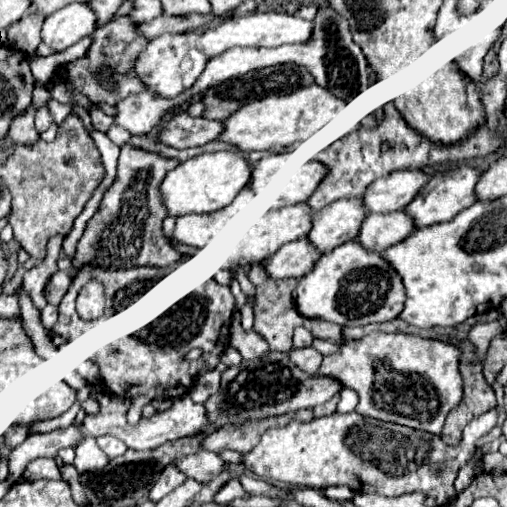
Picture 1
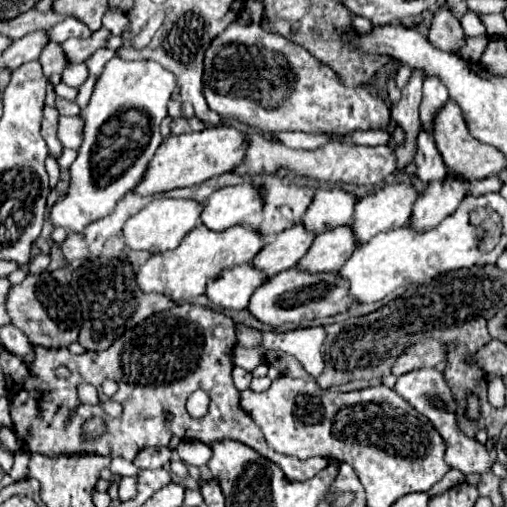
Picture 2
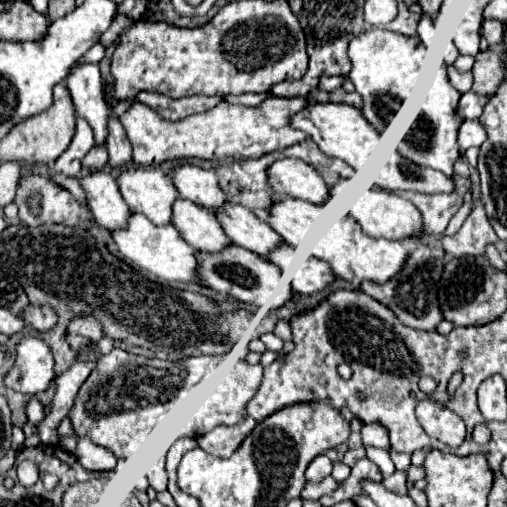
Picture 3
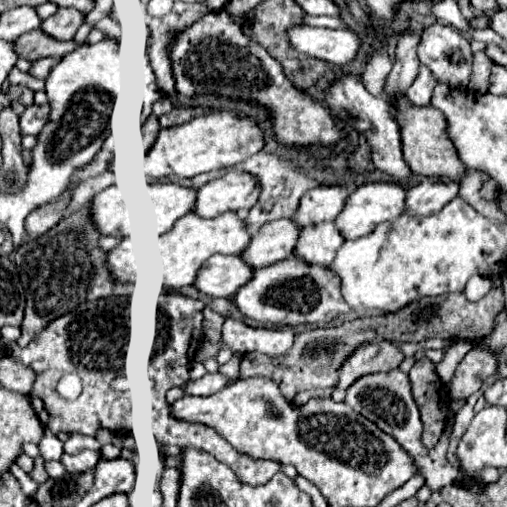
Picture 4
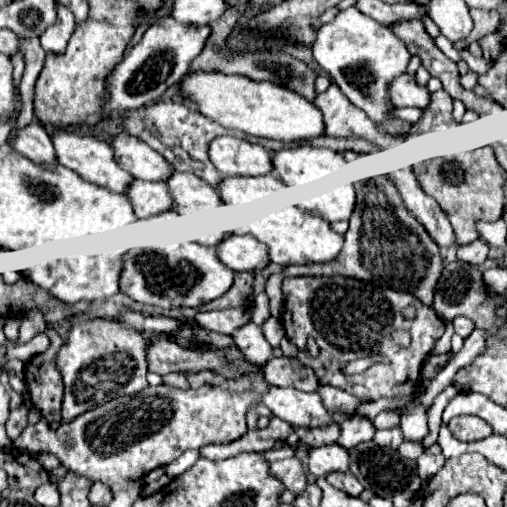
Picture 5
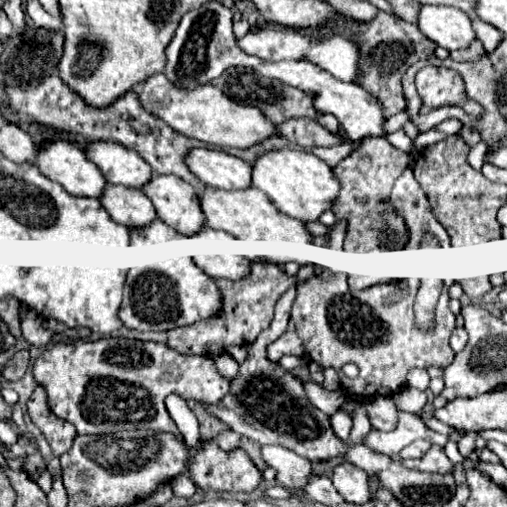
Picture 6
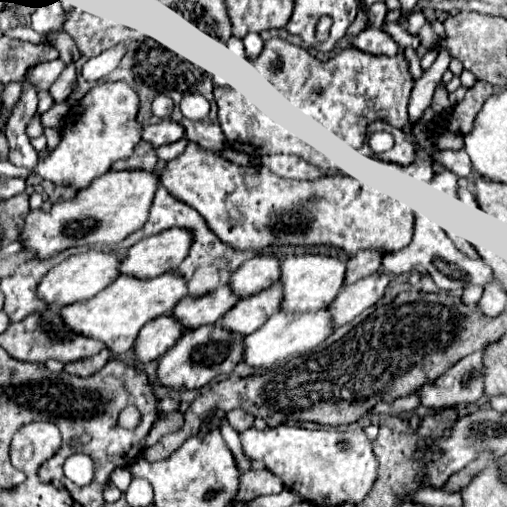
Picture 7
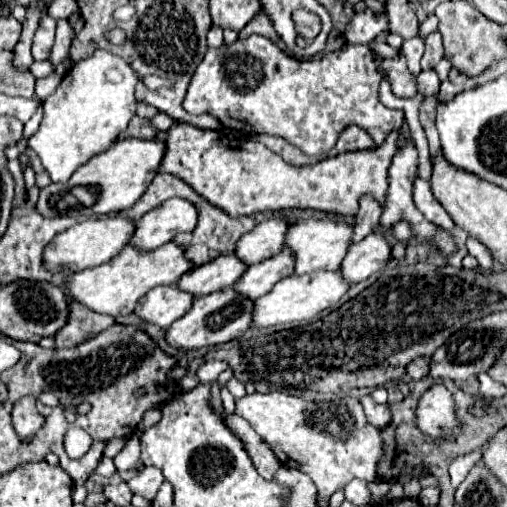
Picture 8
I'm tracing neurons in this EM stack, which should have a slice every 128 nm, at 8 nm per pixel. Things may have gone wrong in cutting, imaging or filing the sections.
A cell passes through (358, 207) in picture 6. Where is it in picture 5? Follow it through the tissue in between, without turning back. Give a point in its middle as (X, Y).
(385, 243)

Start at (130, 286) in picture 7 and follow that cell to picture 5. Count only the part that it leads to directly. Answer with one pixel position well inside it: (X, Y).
(293, 238)

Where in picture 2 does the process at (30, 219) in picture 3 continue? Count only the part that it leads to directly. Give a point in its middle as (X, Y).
(403, 256)

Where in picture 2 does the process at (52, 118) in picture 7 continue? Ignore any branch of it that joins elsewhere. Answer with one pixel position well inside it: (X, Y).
(65, 108)

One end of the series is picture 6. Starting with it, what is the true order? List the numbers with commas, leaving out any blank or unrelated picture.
6, 1, 5, 4, 2, 3, 8, 7

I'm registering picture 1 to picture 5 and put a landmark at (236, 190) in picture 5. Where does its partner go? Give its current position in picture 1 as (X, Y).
(275, 226)

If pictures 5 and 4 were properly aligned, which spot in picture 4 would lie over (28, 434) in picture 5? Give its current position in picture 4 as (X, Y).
(448, 455)

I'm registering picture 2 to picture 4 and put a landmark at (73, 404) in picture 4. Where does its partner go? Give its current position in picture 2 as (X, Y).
(136, 415)

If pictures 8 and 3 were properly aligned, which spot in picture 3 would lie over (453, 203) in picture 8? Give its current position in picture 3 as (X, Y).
(40, 159)

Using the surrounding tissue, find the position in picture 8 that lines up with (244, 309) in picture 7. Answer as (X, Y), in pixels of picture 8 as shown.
(231, 285)

